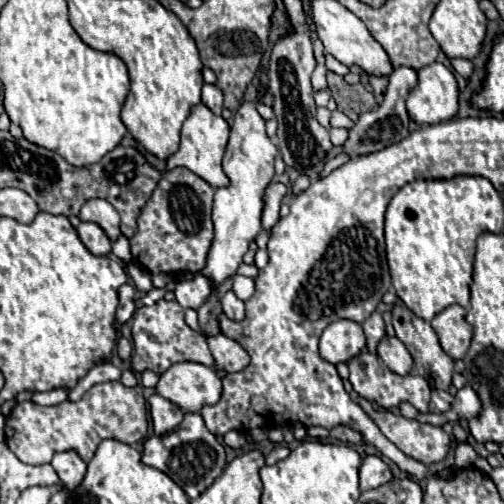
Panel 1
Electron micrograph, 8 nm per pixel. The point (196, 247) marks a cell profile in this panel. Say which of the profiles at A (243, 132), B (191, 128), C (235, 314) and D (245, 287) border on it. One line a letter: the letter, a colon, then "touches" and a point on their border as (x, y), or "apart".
A: touches (213, 236)
B: touches (194, 173)
C: apart
D: apart

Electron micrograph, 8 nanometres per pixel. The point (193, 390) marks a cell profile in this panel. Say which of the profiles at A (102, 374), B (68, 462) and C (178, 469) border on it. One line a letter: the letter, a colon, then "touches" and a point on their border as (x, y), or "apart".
A: apart
B: apart
C: touches (192, 411)

